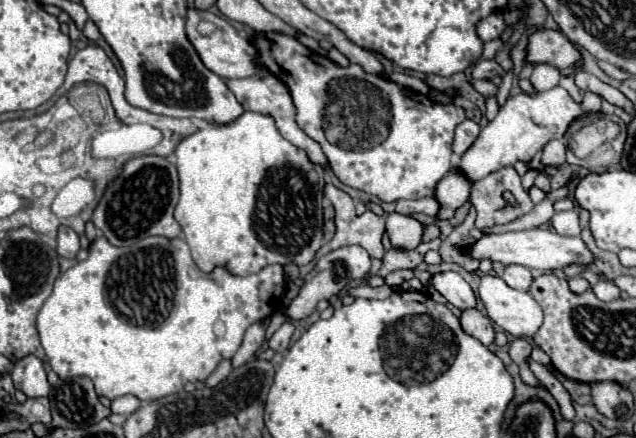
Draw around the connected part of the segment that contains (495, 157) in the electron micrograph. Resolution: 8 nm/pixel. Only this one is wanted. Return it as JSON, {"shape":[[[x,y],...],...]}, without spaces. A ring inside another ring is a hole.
{"shape":[[[555,86],[549,92],[539,94],[517,94],[509,96],[507,102],[501,106],[499,114],[481,130],[477,140],[471,144],[471,148],[461,156],[455,170],[459,170],[469,182],[481,180],[487,174],[503,168],[513,166],[515,162],[529,162],[541,148],[553,140],[563,138],[567,132],[567,126],[585,112],[599,112],[601,110],[601,96],[595,92],[585,92],[583,104],[575,104],[565,88]]]}

